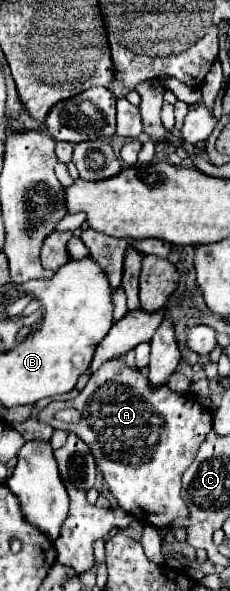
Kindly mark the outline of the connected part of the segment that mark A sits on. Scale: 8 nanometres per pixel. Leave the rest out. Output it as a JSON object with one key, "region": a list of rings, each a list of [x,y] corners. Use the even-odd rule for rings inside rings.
{"region":[[[110,360],[110,362],[102,364],[100,370],[96,370],[90,376],[88,384],[80,390],[80,394],[74,400],[64,402],[64,406],[76,408],[82,414],[80,420],[72,422],[72,424],[56,420],[52,404],[46,406],[38,414],[38,418],[42,422],[50,424],[52,428],[72,430],[84,442],[88,442],[88,446],[96,458],[96,468],[102,474],[110,494],[118,502],[118,508],[122,508],[124,512],[128,512],[142,524],[148,524],[162,532],[174,534],[174,538],[180,544],[184,544],[186,528],[174,526],[176,518],[188,516],[188,508],[180,498],[180,480],[182,480],[182,474],[186,472],[186,468],[194,462],[196,452],[198,452],[200,444],[204,442],[206,434],[212,430],[212,412],[206,410],[192,394],[186,396],[186,394],[172,392],[166,384],[150,386],[150,380],[144,372],[140,372],[138,368],[126,366],[122,360]]]}

